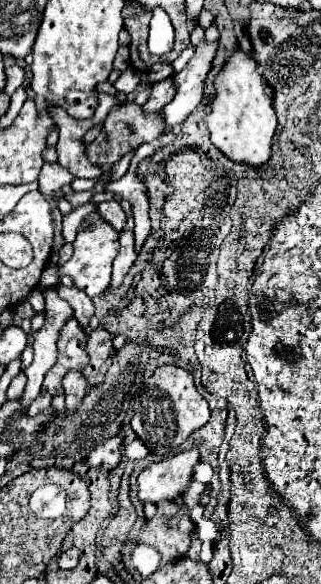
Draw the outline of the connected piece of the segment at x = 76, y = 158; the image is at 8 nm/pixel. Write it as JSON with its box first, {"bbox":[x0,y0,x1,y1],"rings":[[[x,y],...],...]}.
{"bbox":[48,93,118,179],"rings":[[[100,93],[96,113],[90,119],[74,119],[62,107],[56,107],[56,105],[48,109],[48,113],[52,115],[52,121],[56,123],[56,127],[60,131],[60,139],[58,139],[58,145],[56,145],[58,165],[68,169],[76,179],[94,179],[94,177],[100,177],[104,173],[104,169],[100,169],[98,165],[92,165],[88,161],[88,157],[84,153],[86,145],[80,139],[88,129],[102,125],[108,111],[116,103],[118,101],[112,99],[112,95]]]}

